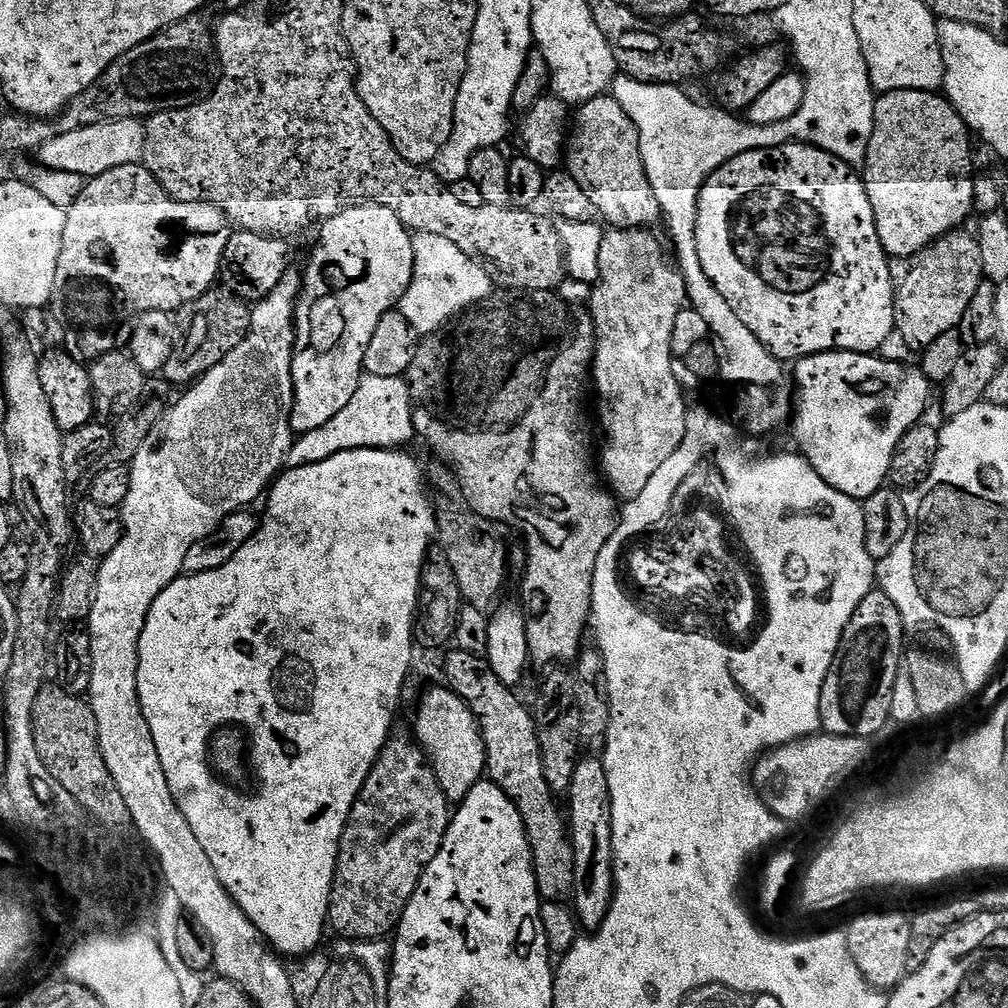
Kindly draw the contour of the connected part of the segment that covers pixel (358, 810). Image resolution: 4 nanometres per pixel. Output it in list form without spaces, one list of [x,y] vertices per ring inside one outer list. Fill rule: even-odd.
[[[396,735],[389,737],[374,768],[364,781],[363,790],[352,807],[340,839],[328,924],[338,933],[336,935],[347,940],[383,939],[395,931],[409,898],[413,896],[417,883],[421,880],[421,874],[437,857],[451,823],[450,803],[428,767],[426,757],[409,735]]]

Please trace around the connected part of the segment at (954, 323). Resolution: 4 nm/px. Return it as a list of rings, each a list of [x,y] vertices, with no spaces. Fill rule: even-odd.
[[[957,230],[934,241],[930,247],[923,248],[918,254],[905,256],[899,261],[898,275],[894,280],[896,290],[896,331],[902,333],[912,350],[925,350],[947,331],[959,329],[963,315],[977,294],[979,284],[984,280],[982,250],[980,241],[971,231]]]

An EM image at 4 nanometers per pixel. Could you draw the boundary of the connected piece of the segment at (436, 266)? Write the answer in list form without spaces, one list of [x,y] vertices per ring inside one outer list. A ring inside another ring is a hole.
[[[418,234],[413,237],[415,270],[411,284],[400,297],[398,310],[410,324],[413,333],[425,336],[451,320],[468,307],[485,303],[494,291],[492,277],[446,238]],[[430,249],[433,252],[430,252]]]

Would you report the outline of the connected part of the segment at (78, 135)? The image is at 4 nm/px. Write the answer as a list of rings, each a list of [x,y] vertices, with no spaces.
[[[139,119],[108,120],[103,124],[89,124],[48,140],[39,149],[38,160],[45,168],[69,171],[85,178],[114,170],[118,166],[139,164],[144,159],[144,124]]]

